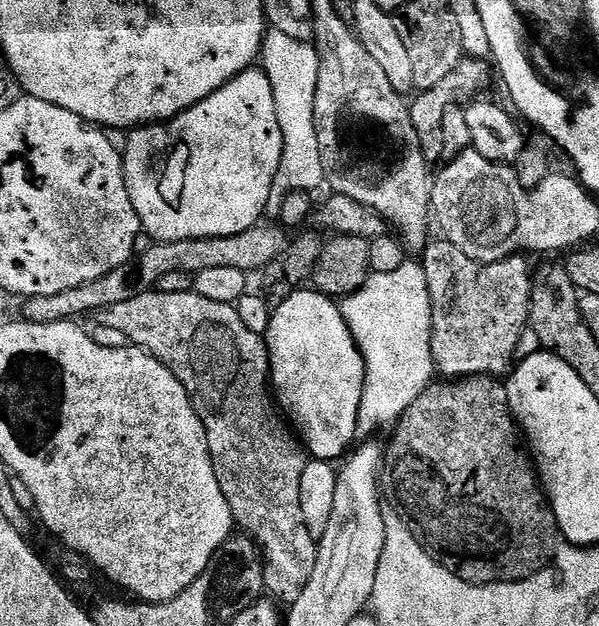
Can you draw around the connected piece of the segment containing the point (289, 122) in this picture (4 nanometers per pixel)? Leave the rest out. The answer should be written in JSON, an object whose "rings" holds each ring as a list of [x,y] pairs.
{"rings":[[[269,27],[264,34],[264,44],[260,47],[259,63],[266,78],[270,78],[270,90],[274,90],[274,110],[278,114],[278,126],[282,130],[284,153],[278,166],[276,181],[268,199],[267,215],[279,217],[283,200],[291,192],[311,193],[312,188],[325,183],[322,170],[322,154],[318,150],[316,133],[316,91],[318,90],[318,54],[311,43],[282,34],[282,30]]]}

